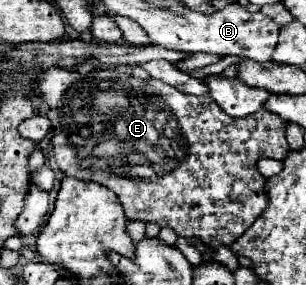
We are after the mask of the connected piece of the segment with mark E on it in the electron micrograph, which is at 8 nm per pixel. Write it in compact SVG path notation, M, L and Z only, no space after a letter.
M45 68L41 72L41 76L37 76L33 92L37 96L41 96L47 104L49 104L49 114L47 118L51 120L51 128L53 128L53 154L55 154L55 162L59 166L59 170L65 176L73 176L79 178L83 182L97 182L109 190L113 190L123 208L125 208L125 216L129 220L139 220L139 222L155 222L159 226L171 226L177 236L183 238L197 238L201 240L205 246L209 248L217 248L217 246L231 246L247 228L249 224L253 224L253 220L257 220L257 216L261 216L261 212L267 208L267 178L259 174L257 170L257 162L261 158L273 158L273 160L285 160L289 154L289 144L285 140L285 122L279 116L273 116L271 112L265 112L265 108L243 116L243 118L231 118L229 114L225 114L217 102L211 96L191 96L191 94L183 94L177 88L163 84L159 80L137 80L133 78L129 72L117 72L117 70L95 70L91 74L79 74L75 70L69 68Z

